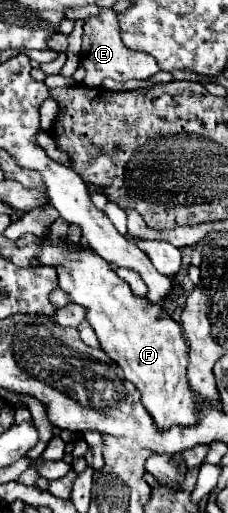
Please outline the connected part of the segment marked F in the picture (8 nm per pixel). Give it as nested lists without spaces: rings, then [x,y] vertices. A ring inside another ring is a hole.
[[[43,238],[41,260],[43,264],[53,264],[57,268],[59,288],[69,292],[75,304],[87,308],[87,320],[93,326],[101,348],[119,364],[125,378],[139,388],[143,406],[151,414],[155,428],[165,432],[171,426],[195,426],[199,422],[199,404],[187,380],[189,348],[181,334],[181,326],[147,298],[133,296],[129,284],[91,250],[69,252],[67,246],[55,250]]]

